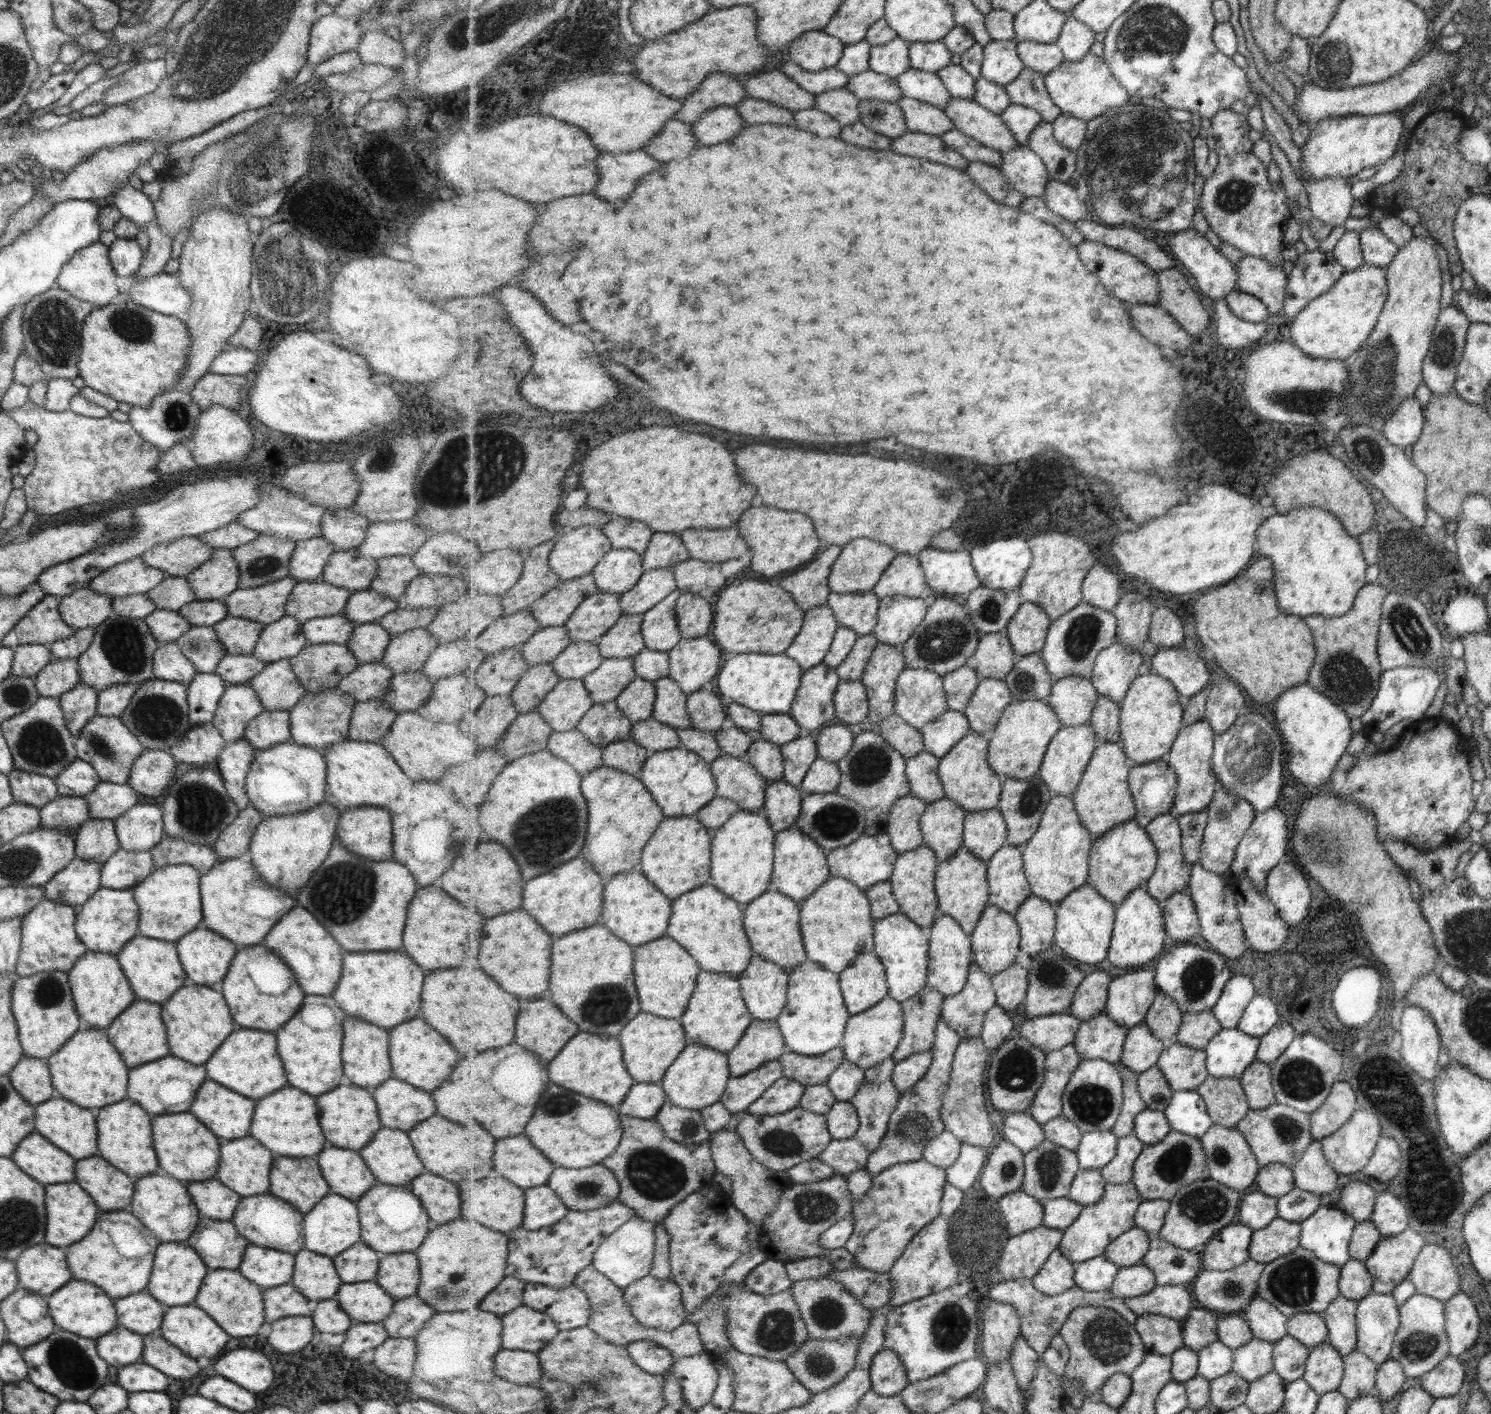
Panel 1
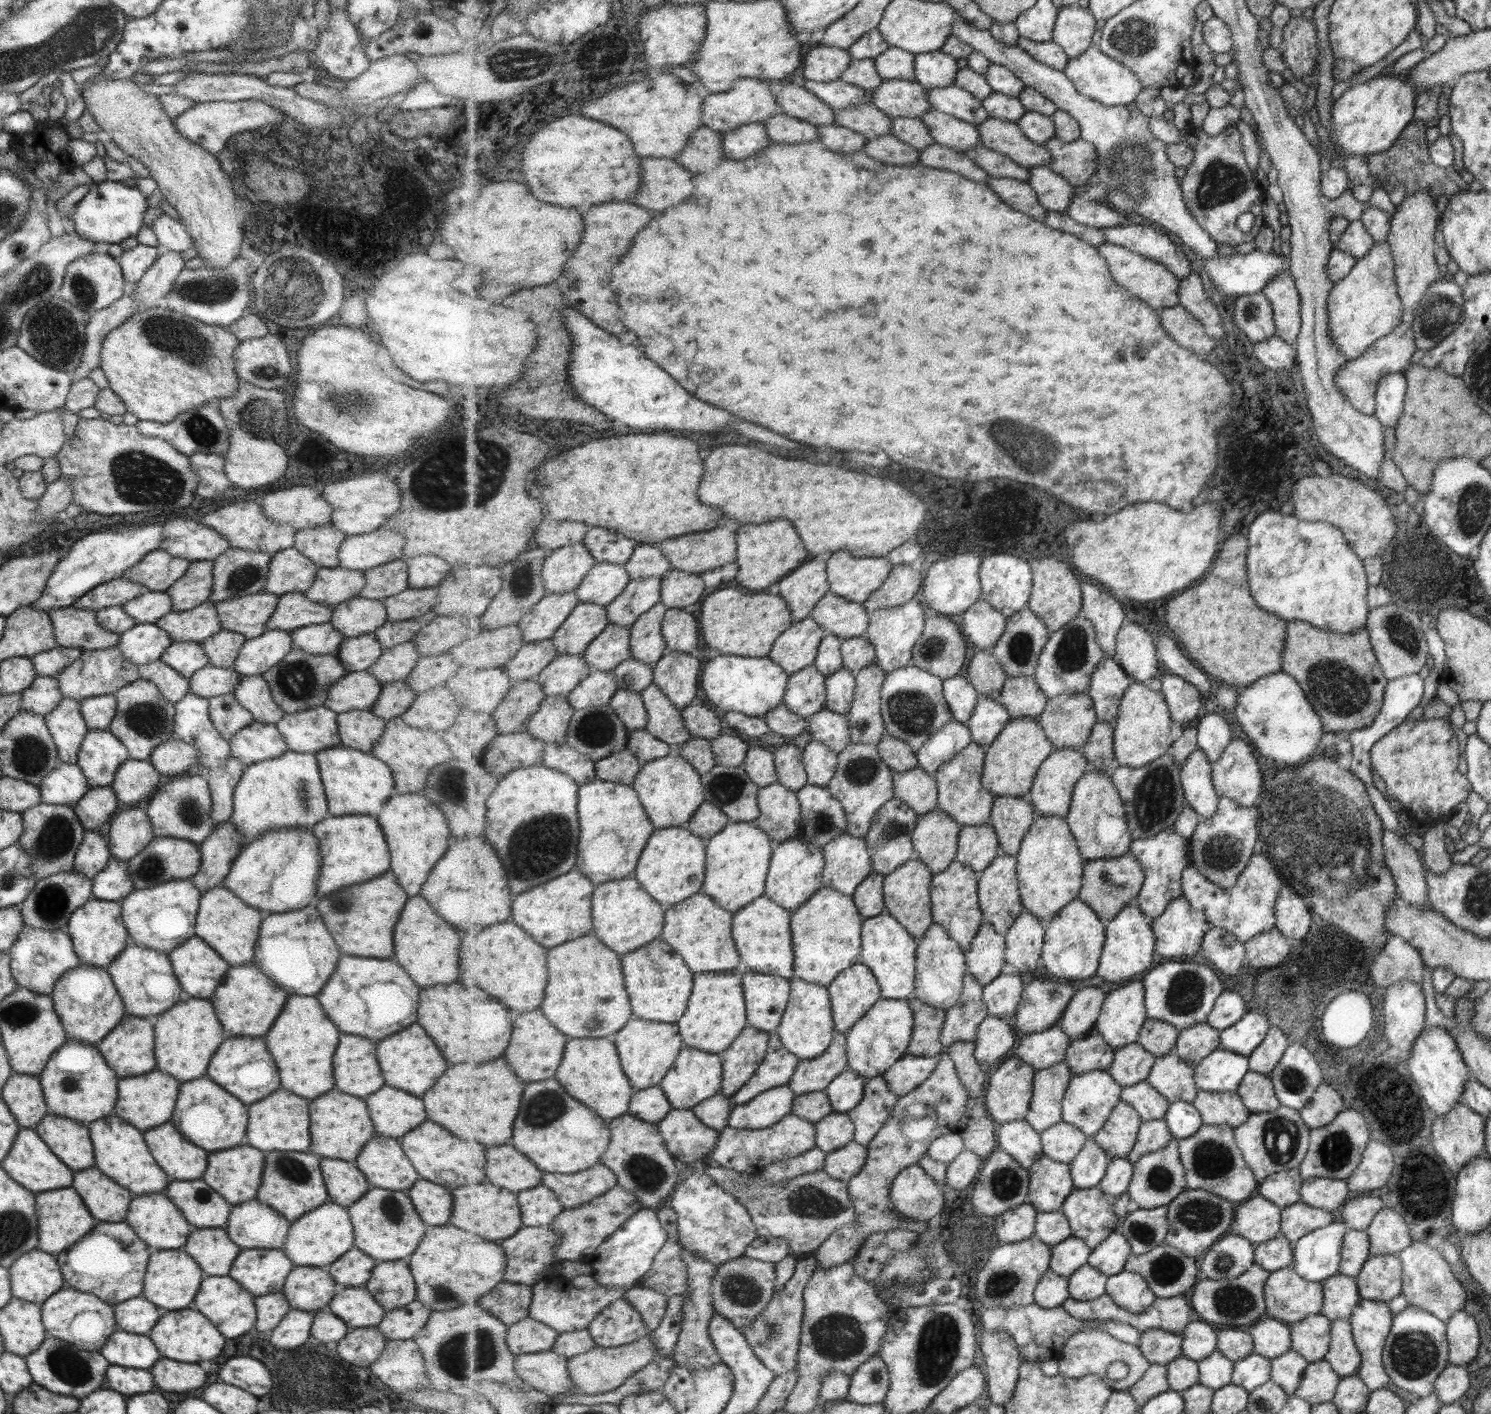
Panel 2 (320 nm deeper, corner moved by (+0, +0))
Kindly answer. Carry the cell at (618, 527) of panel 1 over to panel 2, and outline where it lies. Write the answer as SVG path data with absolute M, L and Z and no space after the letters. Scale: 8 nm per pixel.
M601 526L591 528L583 542L598 562L617 564L626 563L639 545L637 540Z

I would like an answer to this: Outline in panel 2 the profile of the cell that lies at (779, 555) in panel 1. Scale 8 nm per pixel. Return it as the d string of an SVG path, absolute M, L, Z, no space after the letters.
M775 520L767 524L745 524L740 526L737 534L739 546L739 586L747 586L745 590L763 590L771 584L779 582L783 576L791 574L795 568L799 568L807 560L807 550L803 546L801 536L797 534L795 526L789 520Z

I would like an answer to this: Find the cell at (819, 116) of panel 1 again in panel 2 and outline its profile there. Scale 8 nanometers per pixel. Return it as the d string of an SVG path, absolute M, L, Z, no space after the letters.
M825 124L818 127L820 140L833 152L851 154L863 152L869 139L846 126Z

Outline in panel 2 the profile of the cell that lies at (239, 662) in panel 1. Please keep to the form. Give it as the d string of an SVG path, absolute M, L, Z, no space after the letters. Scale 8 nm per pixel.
M207 664L188 678L188 690L201 698L213 698L232 693L240 677L232 667L225 669Z

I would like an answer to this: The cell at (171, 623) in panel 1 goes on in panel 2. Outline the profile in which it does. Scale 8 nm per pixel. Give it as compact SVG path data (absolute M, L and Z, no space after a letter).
M155 623L134 624L118 635L116 647L125 660L143 665L159 660L163 651L172 643L169 635Z

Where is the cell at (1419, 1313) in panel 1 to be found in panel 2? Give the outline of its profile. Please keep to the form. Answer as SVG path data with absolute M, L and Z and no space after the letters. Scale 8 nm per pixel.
M1407 1305L1392 1316L1385 1337L1381 1361L1391 1383L1413 1397L1427 1396L1433 1390L1435 1377L1448 1365L1445 1322L1422 1308Z

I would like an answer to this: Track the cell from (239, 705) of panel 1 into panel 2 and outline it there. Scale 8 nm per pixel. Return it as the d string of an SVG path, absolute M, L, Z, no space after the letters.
M232 693L207 699L208 717L221 738L230 740L238 730L251 723L252 716L236 700Z

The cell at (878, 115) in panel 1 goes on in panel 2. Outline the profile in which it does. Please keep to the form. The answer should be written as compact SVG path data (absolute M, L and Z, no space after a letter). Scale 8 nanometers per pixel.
M901 116L893 118L891 134L916 147L918 151L925 150L928 146L936 143L922 117Z

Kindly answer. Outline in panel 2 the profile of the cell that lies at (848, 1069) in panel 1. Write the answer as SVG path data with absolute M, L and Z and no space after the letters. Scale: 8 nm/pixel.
M847 1068L825 1090L835 1111L849 1113L863 1100L867 1079Z

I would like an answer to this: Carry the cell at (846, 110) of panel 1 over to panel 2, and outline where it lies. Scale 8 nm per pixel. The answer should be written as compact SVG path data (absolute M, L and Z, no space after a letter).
M872 102L835 110L835 114L837 125L849 127L868 139L892 132L892 118Z

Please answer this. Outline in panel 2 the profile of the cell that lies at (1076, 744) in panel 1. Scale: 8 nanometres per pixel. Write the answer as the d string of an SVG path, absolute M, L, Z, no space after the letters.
M1063 749L1055 751L1054 755L1047 758L1039 772L1037 772L1034 784L1030 789L1028 798L1037 808L1038 816L1068 817L1072 806L1074 790L1081 778L1089 771L1088 758L1084 752L1077 749Z

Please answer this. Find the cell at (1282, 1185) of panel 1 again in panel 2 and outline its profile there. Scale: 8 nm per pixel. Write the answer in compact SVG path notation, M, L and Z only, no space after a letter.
M1298 1167L1271 1173L1261 1180L1261 1184L1257 1187L1257 1195L1283 1208L1299 1200L1302 1181Z

